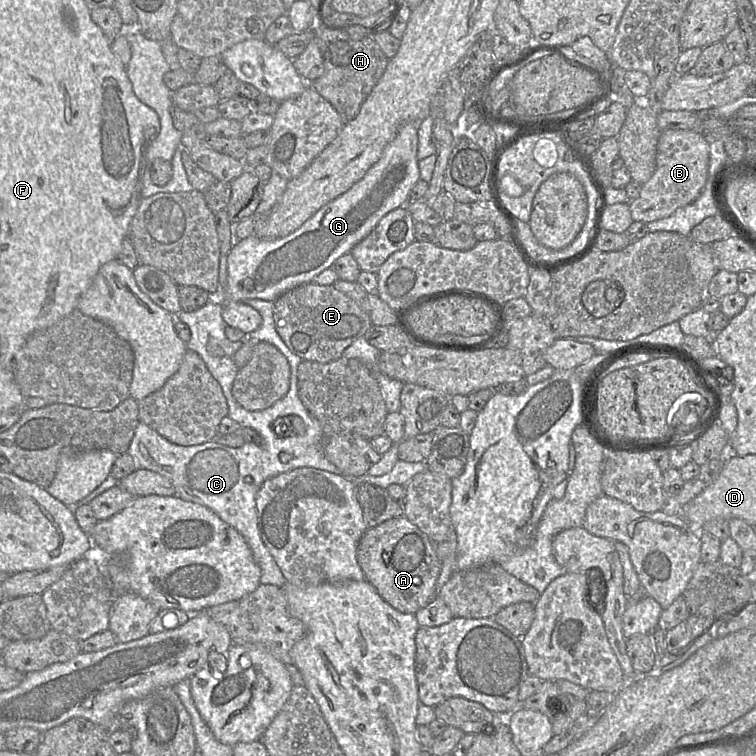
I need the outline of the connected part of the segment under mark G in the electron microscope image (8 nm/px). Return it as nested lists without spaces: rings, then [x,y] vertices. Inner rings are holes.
[[[419,123],[402,125],[396,137],[383,150],[380,159],[370,167],[361,180],[321,207],[294,232],[277,239],[261,239],[256,235],[250,235],[243,240],[236,240],[228,253],[227,284],[222,291],[221,299],[235,302],[261,299],[273,302],[286,291],[312,282],[315,276],[331,267],[340,256],[351,253],[352,248],[371,233],[383,216],[405,206],[409,201],[409,193],[420,179],[417,158],[418,128]]]

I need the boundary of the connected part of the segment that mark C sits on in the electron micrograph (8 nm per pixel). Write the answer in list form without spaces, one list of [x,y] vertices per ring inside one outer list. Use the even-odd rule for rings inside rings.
[[[139,422],[127,453],[136,461],[137,469],[151,470],[168,479],[174,486],[175,496],[207,507],[236,529],[260,567],[260,584],[283,587],[287,581],[260,536],[256,494],[266,480],[290,469],[279,457],[280,448],[277,445],[284,442],[281,439],[274,441],[258,427],[249,428],[258,433],[260,444],[245,442],[241,447],[229,447],[210,440],[202,444],[182,446],[171,443],[145,423]],[[246,476],[253,478],[252,483],[246,483]]]

